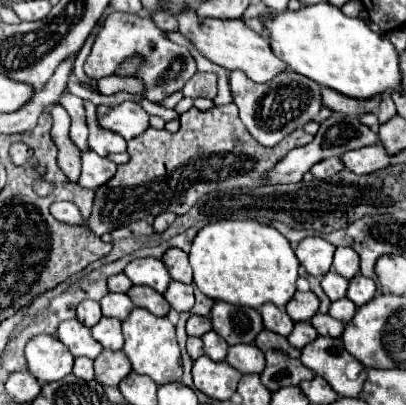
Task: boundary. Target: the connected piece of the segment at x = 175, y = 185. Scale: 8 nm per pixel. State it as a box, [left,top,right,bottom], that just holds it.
[88,104,314,236]

